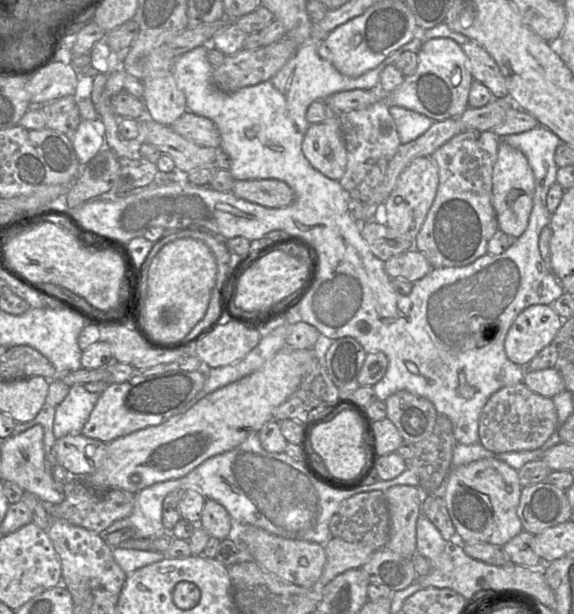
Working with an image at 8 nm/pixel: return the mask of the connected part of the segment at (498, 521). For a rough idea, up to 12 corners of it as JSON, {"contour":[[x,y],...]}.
{"contour":[[452,467],[442,496],[463,544],[521,533],[518,471]]}

